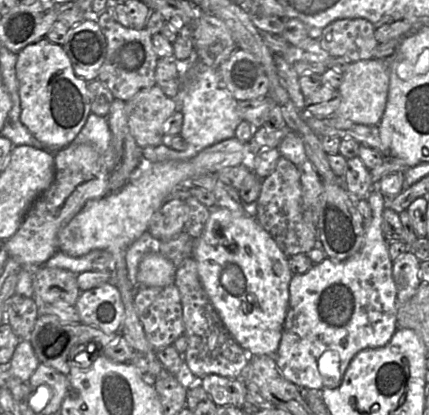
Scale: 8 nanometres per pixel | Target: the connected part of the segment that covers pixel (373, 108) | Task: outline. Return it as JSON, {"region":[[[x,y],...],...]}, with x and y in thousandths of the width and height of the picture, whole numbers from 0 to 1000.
{"region":[[[876,142],[821,149],[800,176],[800,195],[788,214],[793,253],[781,277],[828,299],[881,304],[902,246],[909,195],[907,157]]]}

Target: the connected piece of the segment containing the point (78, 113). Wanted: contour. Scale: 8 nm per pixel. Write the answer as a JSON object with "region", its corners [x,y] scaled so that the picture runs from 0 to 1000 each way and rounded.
{"region":[[[110,92],[63,108],[40,130],[37,188],[51,299],[119,366],[166,347],[212,272],[212,253],[205,200],[172,176],[147,113]]]}

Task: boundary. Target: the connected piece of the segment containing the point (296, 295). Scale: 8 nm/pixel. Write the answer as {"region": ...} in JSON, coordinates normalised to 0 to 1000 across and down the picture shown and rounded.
{"region":[[[881,446],[851,475],[867,508],[851,586],[839,607],[804,629],[755,624],[716,655],[685,663],[674,689],[674,733],[657,810],[639,855],[662,906],[697,935],[779,937],[788,933],[821,863],[853,839],[897,831],[925,795],[923,687],[916,675],[916,629],[907,617],[907,583],[890,559],[895,472]]]}

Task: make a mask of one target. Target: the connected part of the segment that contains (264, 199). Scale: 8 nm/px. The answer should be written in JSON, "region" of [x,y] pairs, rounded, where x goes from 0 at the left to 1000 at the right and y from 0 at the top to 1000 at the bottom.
{"region":[[[655,376],[636,417],[611,434],[597,484],[601,537],[632,566],[669,619],[716,612],[739,583],[737,545],[709,530],[704,516],[704,448],[695,402]]]}

